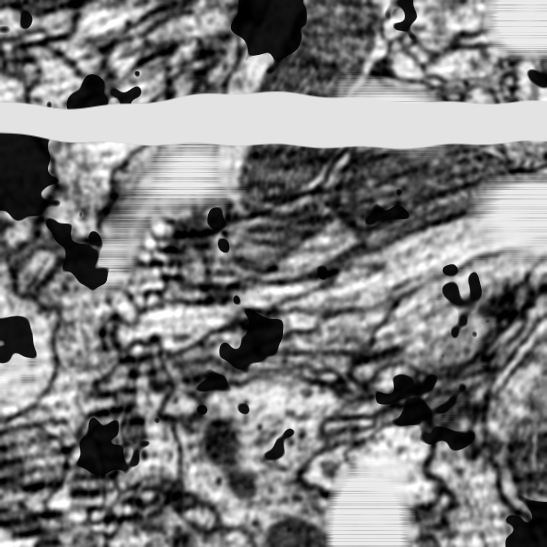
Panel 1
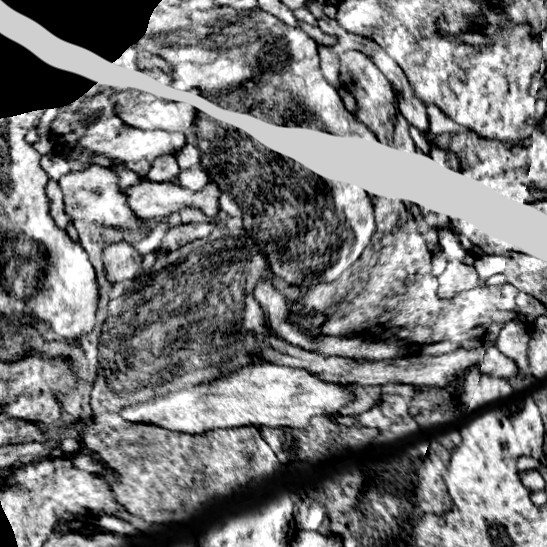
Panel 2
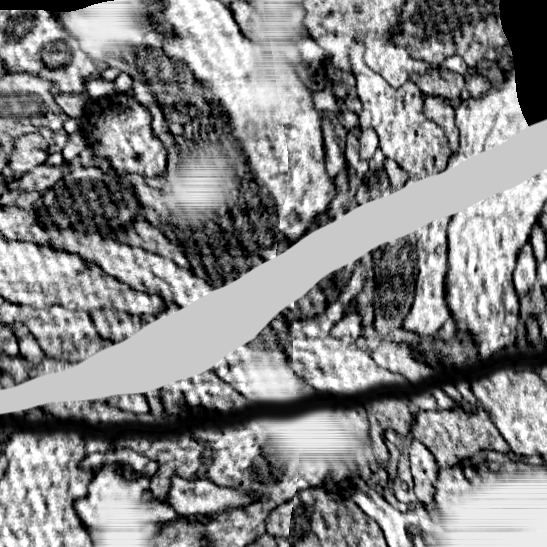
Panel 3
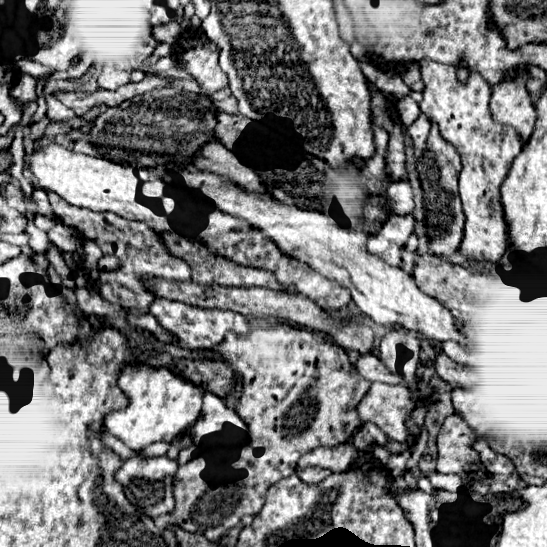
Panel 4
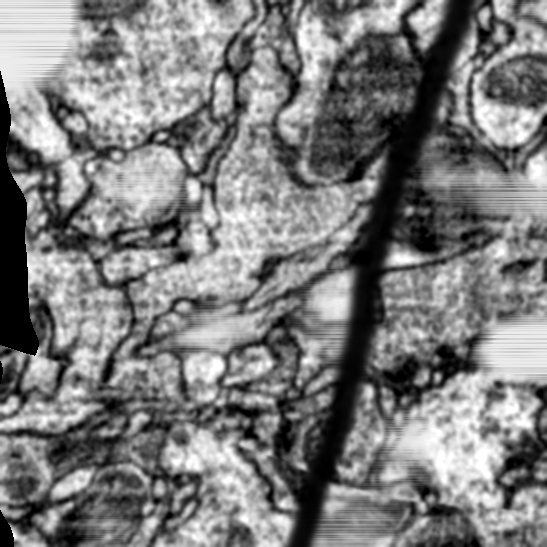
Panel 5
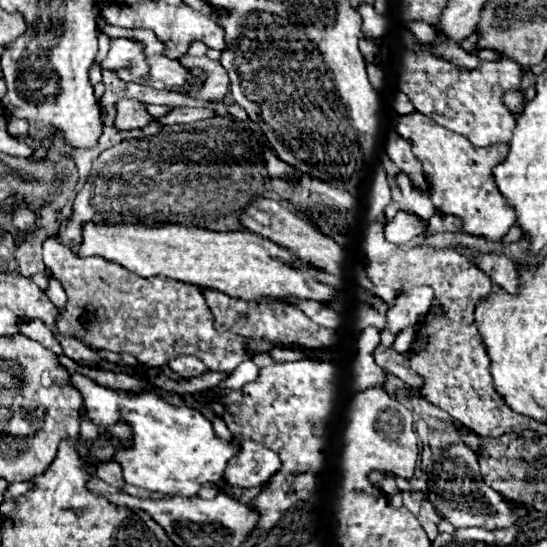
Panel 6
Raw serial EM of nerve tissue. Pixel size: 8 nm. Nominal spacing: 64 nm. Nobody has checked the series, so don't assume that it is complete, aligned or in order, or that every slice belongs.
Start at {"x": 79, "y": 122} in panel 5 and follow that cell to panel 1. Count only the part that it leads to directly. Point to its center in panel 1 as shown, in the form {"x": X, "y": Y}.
{"x": 29, "y": 72}

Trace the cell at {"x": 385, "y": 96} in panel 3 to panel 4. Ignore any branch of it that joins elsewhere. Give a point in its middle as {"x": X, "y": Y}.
{"x": 462, "y": 113}

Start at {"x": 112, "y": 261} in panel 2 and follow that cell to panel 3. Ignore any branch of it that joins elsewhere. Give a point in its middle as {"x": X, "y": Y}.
{"x": 29, "y": 150}

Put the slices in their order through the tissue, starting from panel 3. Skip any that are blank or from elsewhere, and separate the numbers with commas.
3, 4, 1, 6, 2, 5

